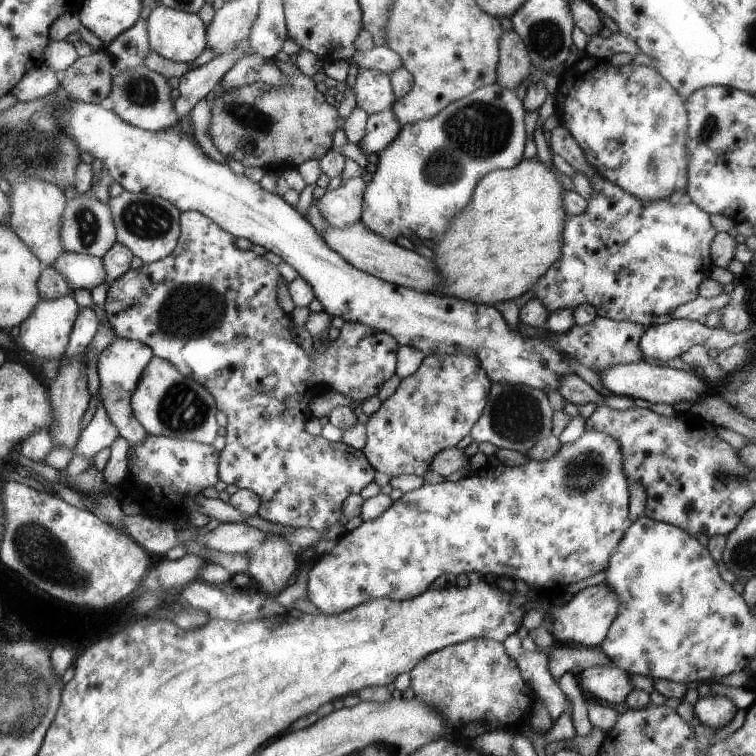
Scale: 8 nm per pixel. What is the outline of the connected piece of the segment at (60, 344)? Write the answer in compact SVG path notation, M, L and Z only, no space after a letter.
M73 292L51 300L41 299L35 311L19 325L16 330L16 339L26 352L30 352L34 356L62 359L70 343L71 333L80 310Z

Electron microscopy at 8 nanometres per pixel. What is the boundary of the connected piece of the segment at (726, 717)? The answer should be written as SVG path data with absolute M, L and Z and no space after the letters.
M715 693L700 698L694 708L699 723L716 731L728 726L738 711L730 699Z

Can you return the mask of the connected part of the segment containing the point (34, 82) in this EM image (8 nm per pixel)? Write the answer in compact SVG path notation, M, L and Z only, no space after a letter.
M42 65L29 71L16 84L11 94L14 94L18 101L30 102L38 100L38 98L44 98L50 92L56 92L60 86L60 75Z

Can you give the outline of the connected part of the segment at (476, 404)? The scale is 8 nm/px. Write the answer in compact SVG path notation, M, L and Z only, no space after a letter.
M468 352L426 355L420 368L412 376L404 378L398 390L388 400L384 400L380 408L368 418L368 423L365 425L367 442L363 449L367 454L368 463L378 474L386 474L390 478L402 474L424 477L431 469L435 456L445 449L456 447L460 440L470 435L472 426L478 422L492 387L487 371L482 361Z

